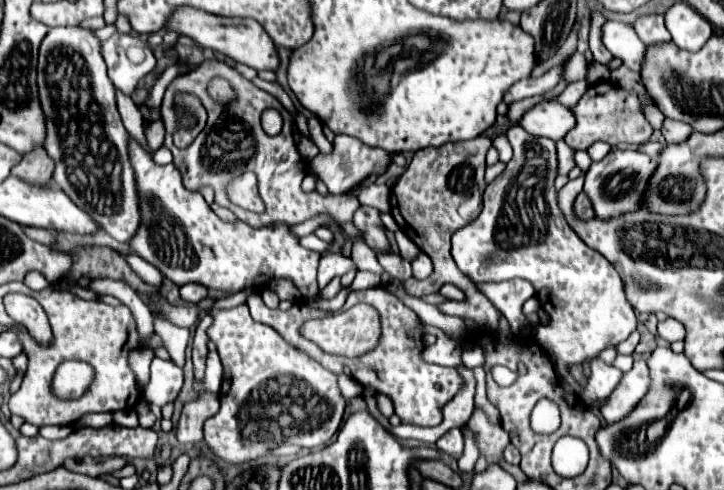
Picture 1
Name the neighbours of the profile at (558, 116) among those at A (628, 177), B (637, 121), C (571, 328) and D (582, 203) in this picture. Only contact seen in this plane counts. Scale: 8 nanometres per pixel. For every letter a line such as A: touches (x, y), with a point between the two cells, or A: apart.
A: apart
B: touches (574, 124)
C: touches (525, 130)
D: apart

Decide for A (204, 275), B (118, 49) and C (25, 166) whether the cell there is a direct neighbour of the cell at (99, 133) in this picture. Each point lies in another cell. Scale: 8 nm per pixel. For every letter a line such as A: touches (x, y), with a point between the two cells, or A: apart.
A: touches (136, 188)
B: touches (106, 68)
C: touches (53, 164)

